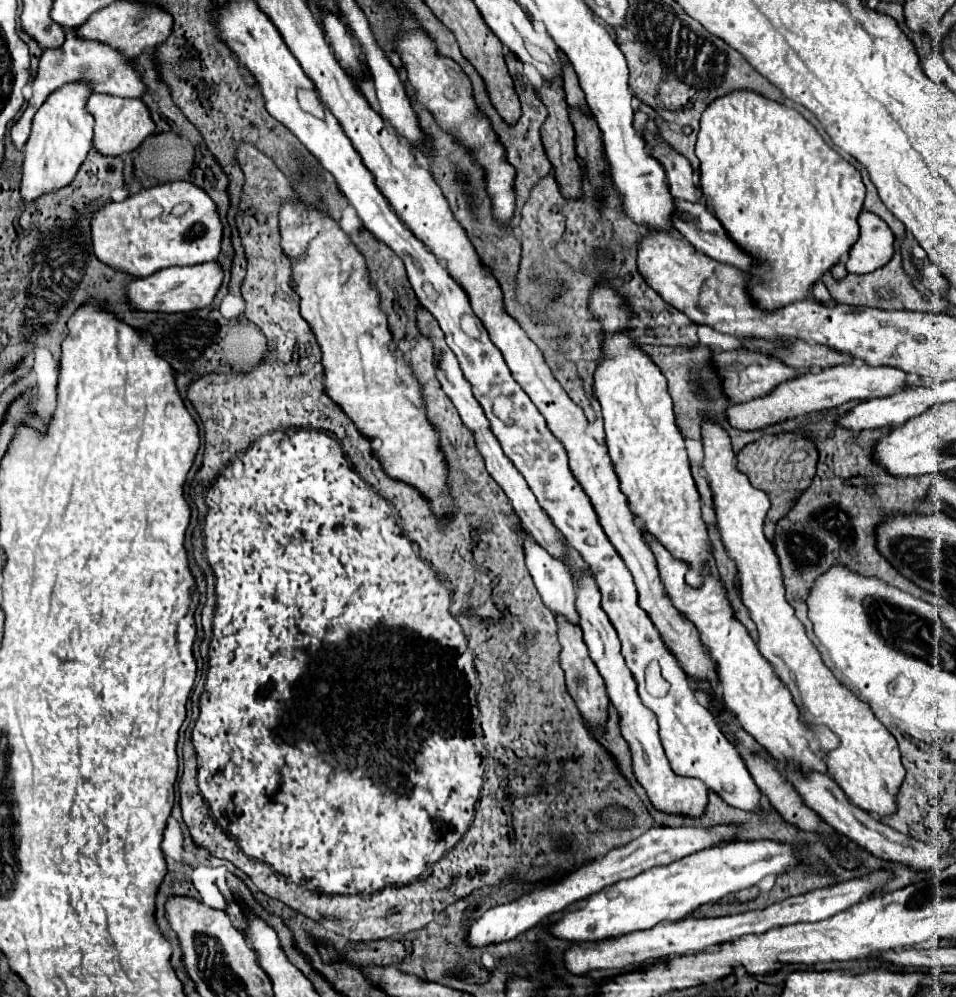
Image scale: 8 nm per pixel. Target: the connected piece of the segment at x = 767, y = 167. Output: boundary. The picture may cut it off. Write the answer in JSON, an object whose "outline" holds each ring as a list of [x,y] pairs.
{"outline":[[[733,90],[725,96],[721,96],[719,100],[713,100],[707,106],[707,110],[703,112],[701,130],[697,134],[695,154],[701,162],[701,188],[703,188],[703,192],[707,192],[707,200],[711,200],[711,204],[707,204],[707,206],[713,210],[713,214],[717,214],[717,218],[727,228],[727,232],[731,232],[731,238],[735,238],[737,244],[743,244],[743,248],[751,248],[751,252],[755,252],[755,256],[767,256],[767,260],[771,260],[771,264],[773,264],[767,272],[751,272],[751,276],[755,276],[755,288],[751,288],[751,294],[755,296],[755,300],[761,308],[781,308],[783,304],[791,304],[799,298],[805,298],[807,290],[821,278],[821,274],[825,270],[829,270],[835,262],[845,258],[849,248],[859,238],[857,216],[863,210],[863,198],[865,198],[865,186],[863,186],[861,172],[851,162],[841,158],[833,148],[829,148],[825,144],[825,140],[821,138],[821,134],[817,132],[817,128],[811,122],[807,122],[797,110],[787,108],[779,102],[773,102],[753,90]]]}

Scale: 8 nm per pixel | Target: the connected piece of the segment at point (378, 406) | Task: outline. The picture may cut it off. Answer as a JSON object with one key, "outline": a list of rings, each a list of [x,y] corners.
{"outline":[[[285,204],[281,208],[279,228],[283,252],[289,252],[287,256],[293,260],[293,284],[301,296],[303,318],[309,320],[323,352],[327,394],[347,412],[363,436],[381,442],[381,448],[375,448],[375,454],[391,478],[419,488],[419,492],[433,502],[435,514],[451,512],[453,502],[447,492],[447,468],[443,454],[439,452],[439,436],[431,424],[427,424],[419,384],[409,364],[391,342],[387,320],[379,310],[379,294],[369,284],[363,256],[357,252],[351,240],[347,240],[347,234],[339,228],[337,220],[321,214],[315,208],[307,208],[305,204]]]}

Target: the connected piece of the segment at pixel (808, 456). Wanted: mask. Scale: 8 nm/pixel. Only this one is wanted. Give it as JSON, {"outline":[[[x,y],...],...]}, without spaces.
{"outline":[[[779,432],[779,434],[765,434],[759,440],[747,444],[737,454],[737,468],[747,474],[749,482],[763,490],[769,500],[771,508],[765,518],[765,536],[771,540],[775,522],[787,514],[787,510],[793,506],[795,498],[809,486],[811,478],[815,476],[815,466],[819,460],[819,450],[815,442],[809,436],[803,436],[799,432]]]}

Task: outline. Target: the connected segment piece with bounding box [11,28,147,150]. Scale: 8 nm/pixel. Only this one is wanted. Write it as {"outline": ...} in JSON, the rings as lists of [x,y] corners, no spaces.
{"outline":[[[71,28],[65,34],[63,46],[49,48],[41,54],[37,76],[31,80],[33,96],[29,98],[23,116],[11,128],[11,140],[13,140],[13,146],[17,150],[21,150],[23,144],[27,142],[29,130],[31,130],[31,120],[33,120],[35,112],[39,110],[39,106],[45,102],[45,96],[49,96],[51,90],[57,90],[61,84],[67,84],[71,80],[81,80],[81,78],[91,78],[93,80],[91,82],[93,92],[107,92],[107,94],[121,96],[121,98],[141,98],[143,94],[147,94],[143,74],[133,66],[131,58],[127,58],[119,48],[113,48],[105,42],[81,38],[81,36],[77,36],[77,28]]]}

